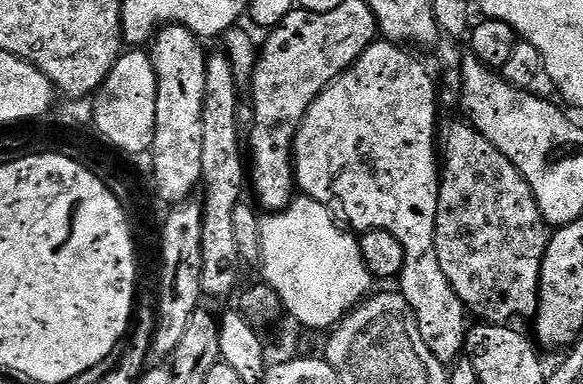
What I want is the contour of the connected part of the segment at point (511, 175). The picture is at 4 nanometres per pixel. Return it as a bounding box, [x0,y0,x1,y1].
[436,127,550,326]

